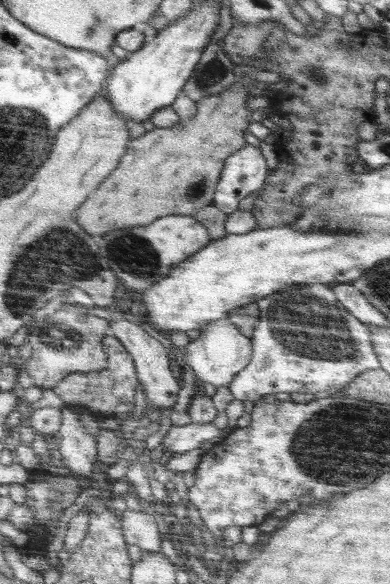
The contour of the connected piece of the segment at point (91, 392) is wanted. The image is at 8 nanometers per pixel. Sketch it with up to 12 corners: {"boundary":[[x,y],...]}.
{"boundary":[[112,334],[109,365],[71,373],[52,390],[96,419],[135,406],[134,358]]}

